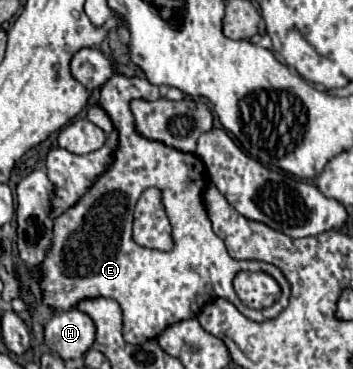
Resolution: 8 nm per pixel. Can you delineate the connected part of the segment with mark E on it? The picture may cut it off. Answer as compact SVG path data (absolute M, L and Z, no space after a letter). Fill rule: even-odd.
M116 73L100 91L100 107L110 115L110 119L120 135L118 149L114 153L112 167L96 179L96 183L88 189L88 193L74 207L70 207L64 215L60 215L54 221L52 245L46 251L44 263L38 265L38 273L40 273L38 283L42 289L42 303L46 307L50 307L52 311L60 313L60 311L68 311L68 309L76 307L78 301L82 301L82 299L112 297L122 307L124 339L134 345L144 343L146 339L158 337L166 327L170 327L178 321L196 317L210 301L214 301L218 297L228 299L244 317L248 317L252 321L260 323L260 321L276 319L280 315L280 311L288 307L290 283L282 275L282 271L270 263L254 261L254 259L236 261L228 255L224 241L212 231L212 225L210 225L210 219L208 219L208 213L204 207L202 193L210 185L210 177L208 177L208 171L206 171L206 165L202 163L202 159L194 153L184 153L184 151L172 149L160 141L150 141L136 131L134 115L130 111L130 101L132 99L156 101L158 97L160 97L158 87L152 85L148 79L126 77L122 73ZM150 187L156 187L162 193L164 211L170 219L170 225L176 229L176 247L172 247L170 251L144 249L144 247L138 247L138 243L132 239L134 205L140 199L140 195ZM238 271L270 271L270 275L274 275L274 279L278 279L278 283L282 287L282 295L280 295L278 303L274 303L274 307L268 307L266 311L254 311L250 307L242 307L242 303L238 303L238 295L234 295L234 287L230 287L230 279L234 279L234 275Z

